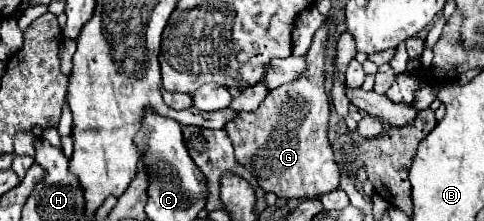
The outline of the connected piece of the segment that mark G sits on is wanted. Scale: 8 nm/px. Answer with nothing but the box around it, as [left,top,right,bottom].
[226,22,340,198]

